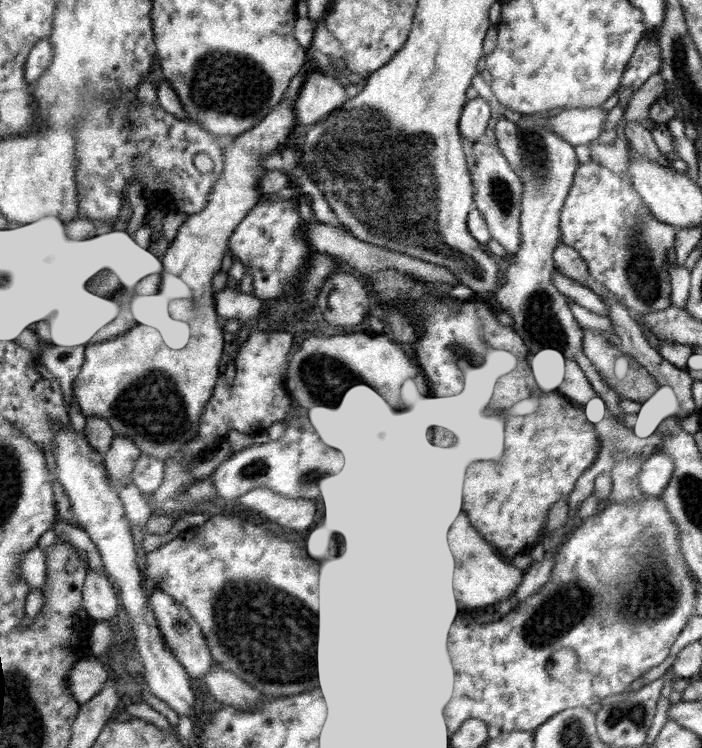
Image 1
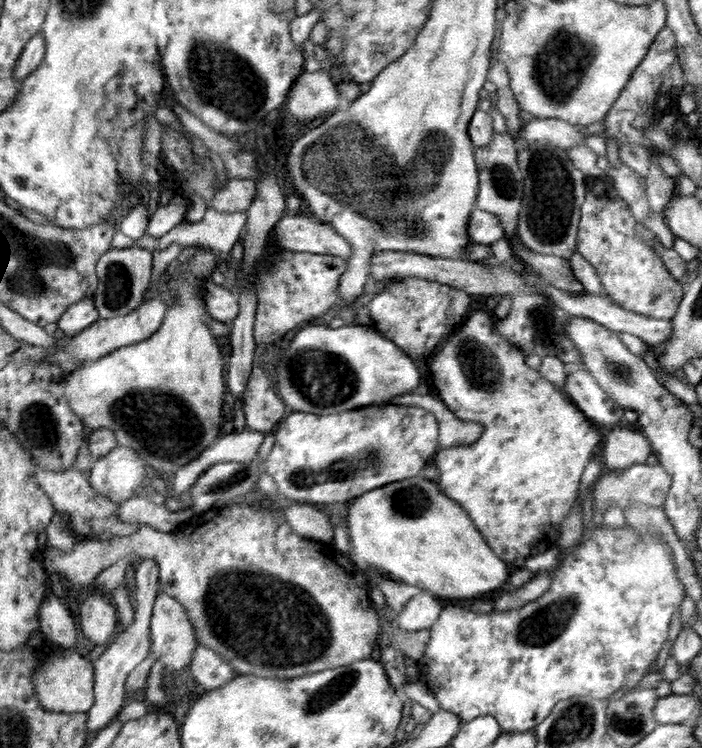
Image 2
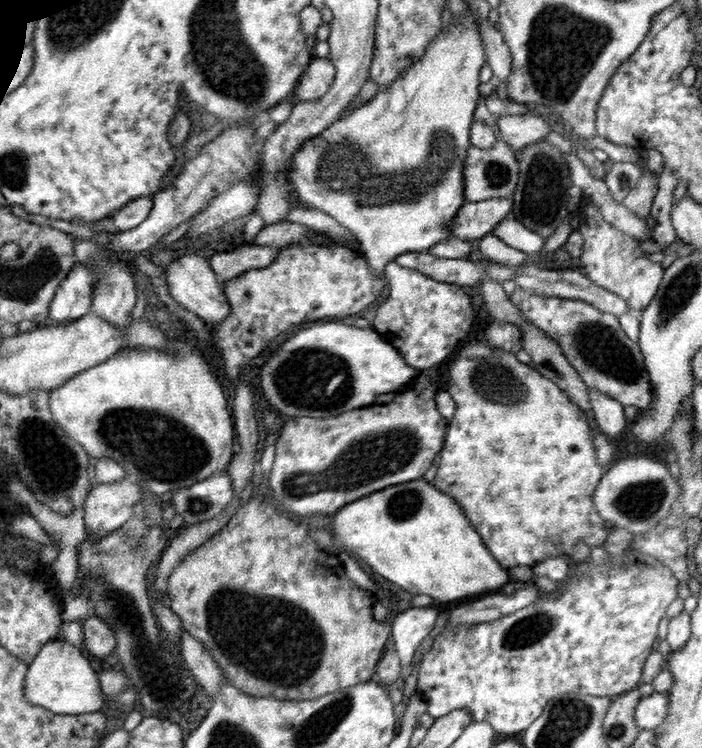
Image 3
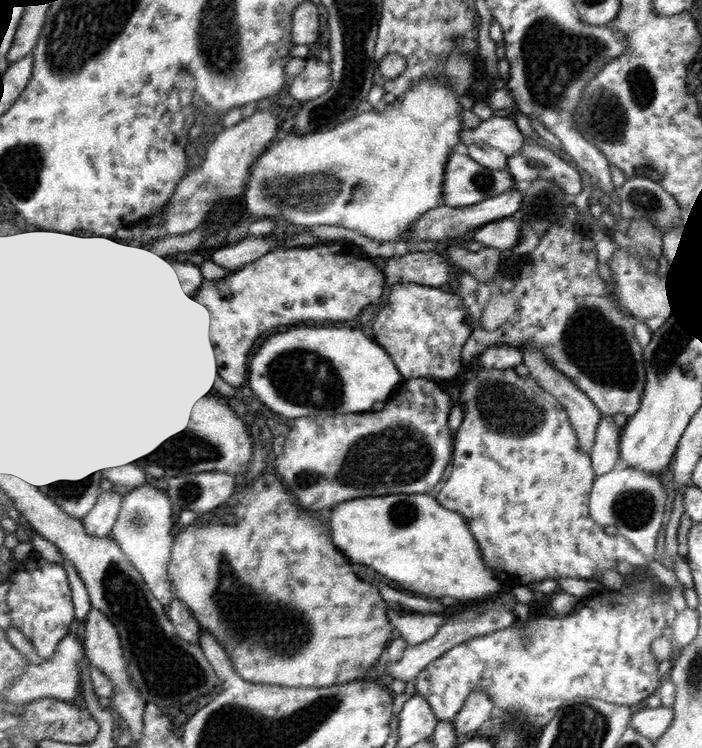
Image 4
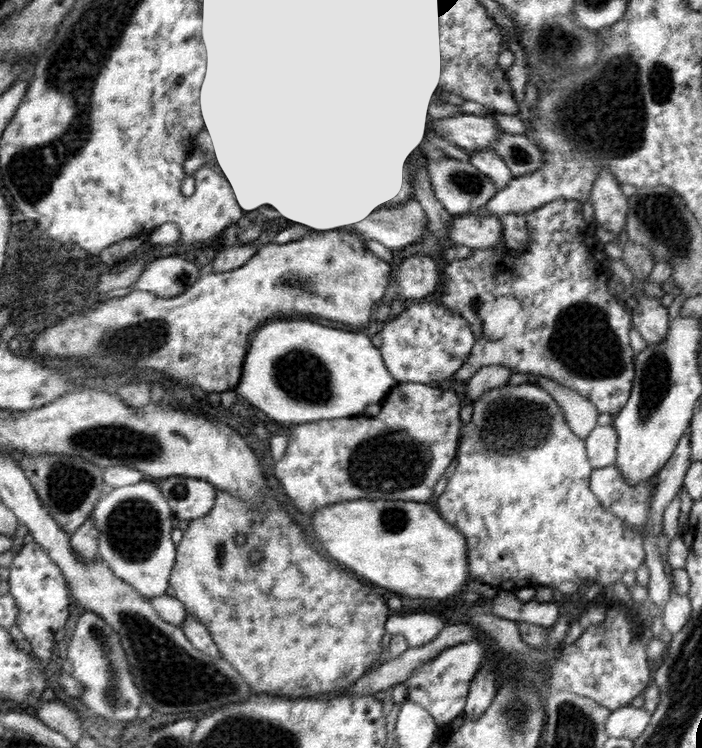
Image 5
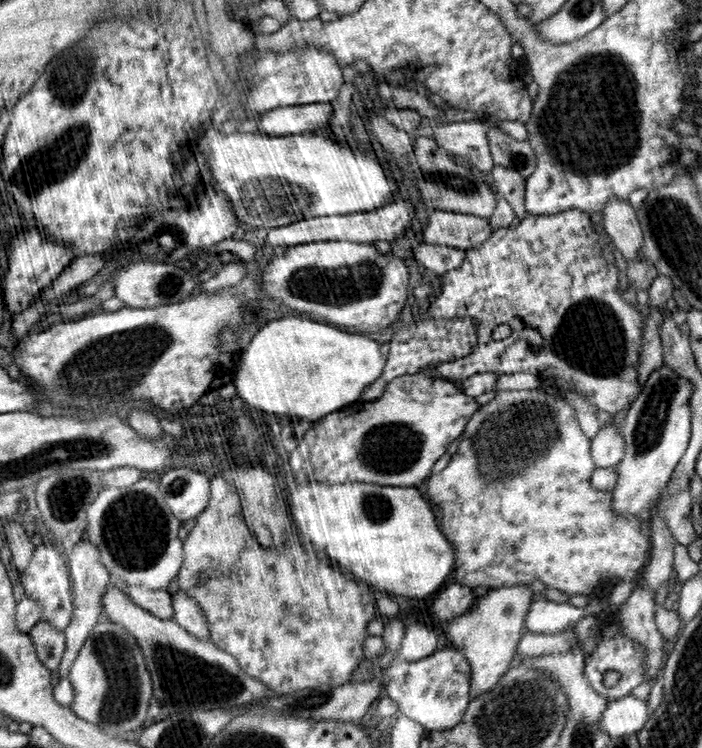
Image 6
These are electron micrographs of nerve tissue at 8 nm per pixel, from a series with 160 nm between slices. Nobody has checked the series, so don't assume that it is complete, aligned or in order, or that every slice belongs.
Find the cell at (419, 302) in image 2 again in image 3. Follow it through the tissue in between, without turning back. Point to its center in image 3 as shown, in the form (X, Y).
(432, 319)

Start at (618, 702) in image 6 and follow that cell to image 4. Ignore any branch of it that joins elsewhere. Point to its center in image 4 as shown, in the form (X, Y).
(652, 723)

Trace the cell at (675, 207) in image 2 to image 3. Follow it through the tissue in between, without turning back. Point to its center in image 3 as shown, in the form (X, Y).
(697, 224)

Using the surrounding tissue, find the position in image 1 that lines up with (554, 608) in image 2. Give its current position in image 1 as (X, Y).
(552, 615)

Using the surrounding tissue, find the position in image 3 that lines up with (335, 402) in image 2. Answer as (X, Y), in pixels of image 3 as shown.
(337, 405)

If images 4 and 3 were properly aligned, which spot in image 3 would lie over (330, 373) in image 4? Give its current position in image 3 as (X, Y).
(331, 371)

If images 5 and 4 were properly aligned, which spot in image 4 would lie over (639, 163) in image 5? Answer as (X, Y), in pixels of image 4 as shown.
(634, 164)

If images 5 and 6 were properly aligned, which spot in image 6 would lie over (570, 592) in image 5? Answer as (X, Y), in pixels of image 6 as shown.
(575, 586)

